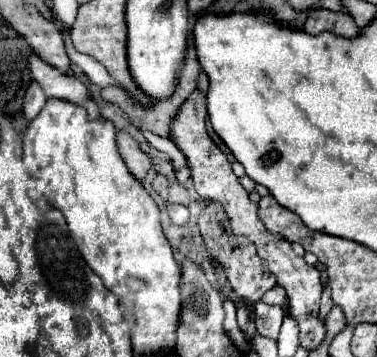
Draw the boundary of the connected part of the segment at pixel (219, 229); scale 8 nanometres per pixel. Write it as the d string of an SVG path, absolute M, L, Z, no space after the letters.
M208 202L208 206L204 208L204 212L200 214L198 220L200 226L200 234L204 238L204 244L208 248L208 252L214 256L214 260L224 268L226 278L230 280L234 292L240 298L246 298L250 302L260 300L270 288L276 286L276 278L274 274L268 270L266 262L256 254L252 244L244 244L244 242L234 242L232 238L232 230L230 230L230 222L228 216L224 212L224 208L220 206L220 202Z

